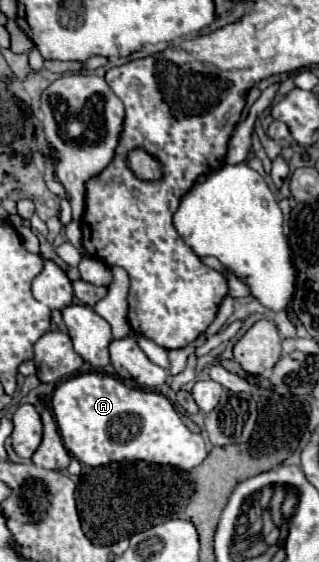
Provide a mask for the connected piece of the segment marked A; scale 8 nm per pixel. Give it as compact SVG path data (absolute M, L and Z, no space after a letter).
M103 372L78 374L64 380L51 395L51 408L64 446L88 466L144 460L192 470L206 458L204 438L186 428L166 396L128 387L121 379Z

